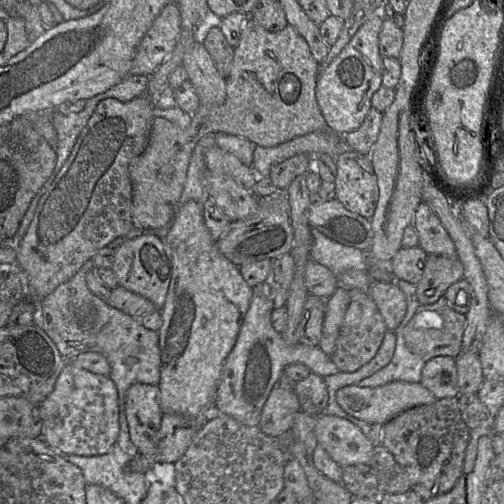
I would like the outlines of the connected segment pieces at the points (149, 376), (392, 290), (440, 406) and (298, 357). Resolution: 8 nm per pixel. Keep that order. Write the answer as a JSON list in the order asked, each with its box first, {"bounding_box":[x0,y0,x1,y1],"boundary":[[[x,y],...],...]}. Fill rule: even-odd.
[{"bounding_box":[38,260,161,411],"boundary":[[[92,260],[87,261],[80,270],[67,282],[58,286],[51,294],[38,303],[38,325],[54,342],[59,353],[65,359],[72,359],[83,352],[102,354],[110,365],[109,378],[115,383],[118,391],[119,411],[125,411],[125,394],[128,388],[135,384],[150,384],[158,386],[161,377],[161,357],[159,335],[157,331],[147,329],[138,323],[134,317],[112,308],[96,297],[87,287],[86,274],[94,269]]]},{"bounding_box":[367,282,406,331],"boundary":[[[372,282],[367,294],[381,313],[386,329],[393,331],[403,321],[406,314],[406,300],[397,282]]]},{"bounding_box":[381,397,471,502],"boundary":[[[459,397],[436,399],[434,402],[407,409],[383,425],[381,445],[406,471],[410,480],[410,491],[415,492],[424,502],[438,495],[450,492],[460,479],[465,453],[471,437],[471,430],[463,420]]]},{"bounding_box":[214,285,339,426],"boundary":[[[269,285],[251,288],[251,302],[243,317],[236,342],[224,361],[214,405],[218,413],[228,415],[247,426],[258,426],[263,406],[272,389],[278,384],[285,366],[303,364],[310,373],[323,378],[339,371],[331,357],[318,346],[299,342],[287,344],[281,333],[271,324],[271,312],[274,307],[269,299]]]}]

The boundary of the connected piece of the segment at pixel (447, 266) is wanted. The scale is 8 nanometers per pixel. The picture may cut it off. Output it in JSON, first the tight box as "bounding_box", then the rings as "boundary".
{"bounding_box":[416,255,464,305],"boundary":[[[427,255],[422,276],[416,284],[416,297],[421,305],[436,302],[455,282],[464,278],[457,256]]]}

